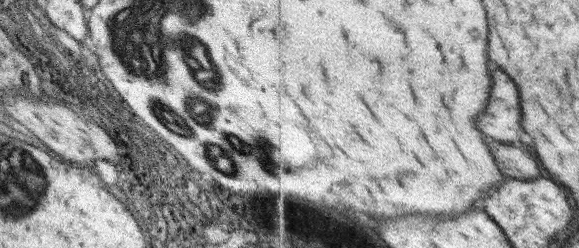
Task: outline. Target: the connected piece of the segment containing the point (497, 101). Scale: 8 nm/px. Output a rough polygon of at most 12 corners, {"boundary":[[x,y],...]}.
{"boundary":[[501,69],[479,127],[499,141],[521,143],[519,87]]}

